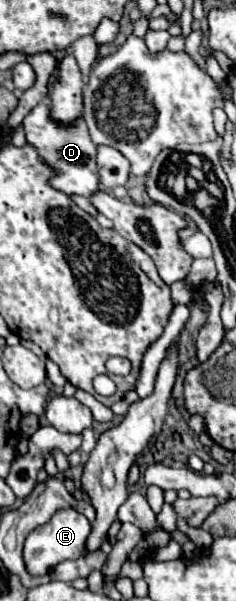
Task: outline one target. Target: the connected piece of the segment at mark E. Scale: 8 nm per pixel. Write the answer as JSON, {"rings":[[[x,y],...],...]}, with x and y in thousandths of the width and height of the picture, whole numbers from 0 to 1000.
{"rings":[[[263,847],[246,850],[195,874],[144,880],[119,894],[110,894],[110,903],[102,903],[102,940],[110,940],[110,950],[136,957],[136,960],[161,960],[161,957],[195,957],[220,950],[220,943],[237,943],[246,937],[280,933],[280,930],[331,930],[347,923],[364,923],[364,897],[381,890],[381,870],[373,864],[331,854],[322,847]]]}

